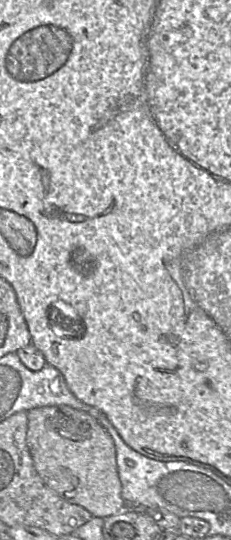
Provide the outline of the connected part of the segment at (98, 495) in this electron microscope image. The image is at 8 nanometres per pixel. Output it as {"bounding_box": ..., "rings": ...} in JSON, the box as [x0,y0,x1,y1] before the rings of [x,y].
{"bounding_box":[27,406,125,518],"rings":[[[69,406],[38,407],[28,411],[27,415],[27,446],[37,473],[49,488],[68,502],[82,506],[93,517],[107,518],[125,510],[114,441],[95,417]]]}

